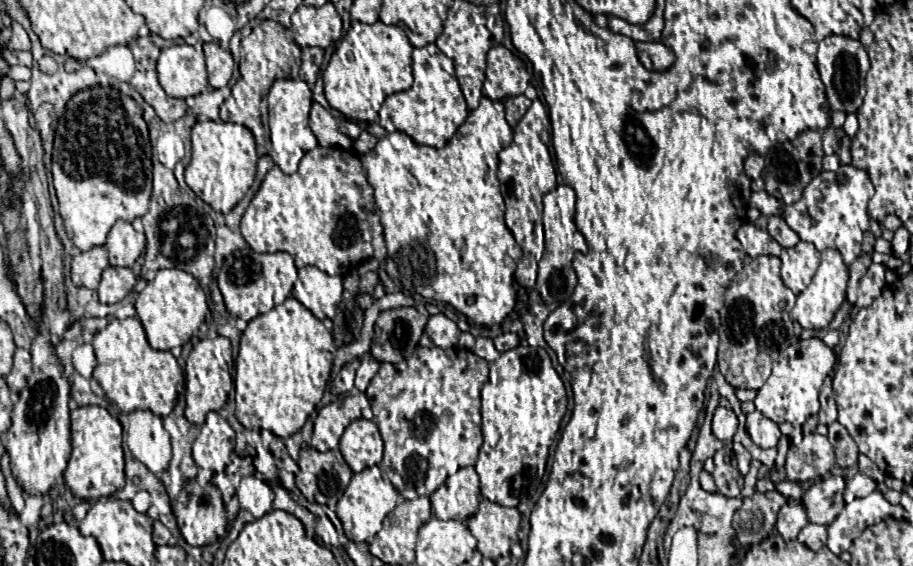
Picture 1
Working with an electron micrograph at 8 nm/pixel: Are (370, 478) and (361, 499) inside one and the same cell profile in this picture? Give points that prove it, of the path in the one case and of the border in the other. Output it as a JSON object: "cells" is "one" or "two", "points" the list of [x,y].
{"cells":"one","points":[[370,499]]}

